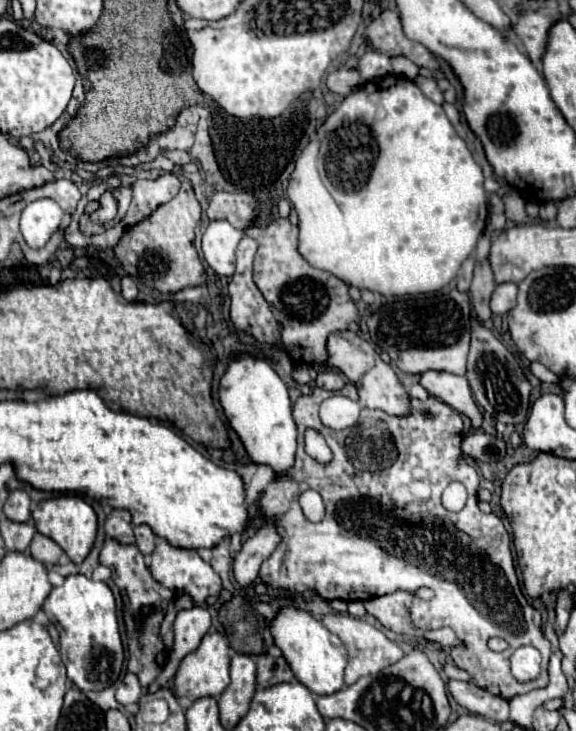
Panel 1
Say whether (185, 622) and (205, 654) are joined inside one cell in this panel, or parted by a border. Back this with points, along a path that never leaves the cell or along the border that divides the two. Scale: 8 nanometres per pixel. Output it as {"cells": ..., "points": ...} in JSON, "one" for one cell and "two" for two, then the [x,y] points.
{"cells":"two","points":[[171,683],[176,676],[182,659],[188,653],[198,649],[202,639],[212,630]]}

